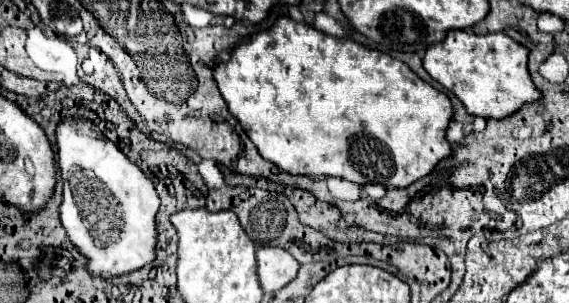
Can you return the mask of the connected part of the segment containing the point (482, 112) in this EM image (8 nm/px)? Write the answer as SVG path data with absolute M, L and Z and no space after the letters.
M450 31L444 41L426 49L422 59L428 75L454 93L470 115L502 119L518 111L524 103L540 99L540 91L534 87L528 75L528 49L516 43L506 33L476 35L472 31Z

